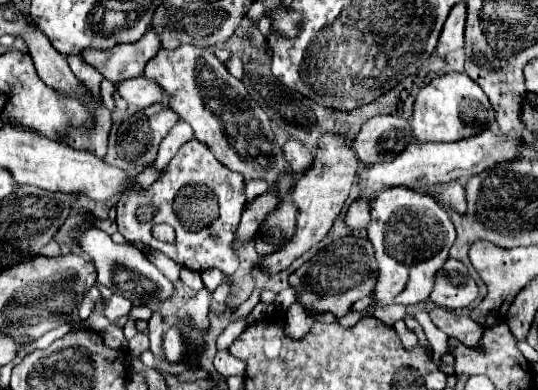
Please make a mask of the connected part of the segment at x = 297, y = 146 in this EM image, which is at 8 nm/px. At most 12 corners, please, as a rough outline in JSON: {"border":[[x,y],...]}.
{"border":[[300,140],[284,142],[284,158],[296,174],[312,164],[312,154]]}

